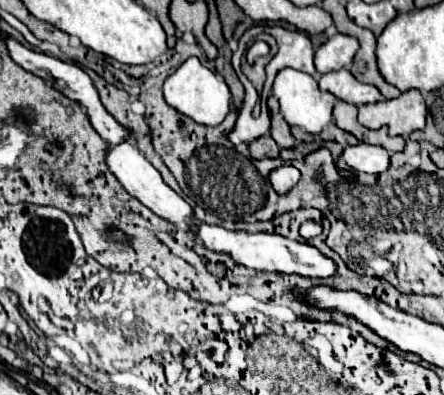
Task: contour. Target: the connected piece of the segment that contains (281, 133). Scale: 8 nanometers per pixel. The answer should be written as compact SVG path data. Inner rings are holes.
M269 96L267 100L269 112L271 112L271 136L277 142L279 148L295 148L295 138L291 136L291 128L289 124L283 120L281 112L279 112L279 102L275 96Z

